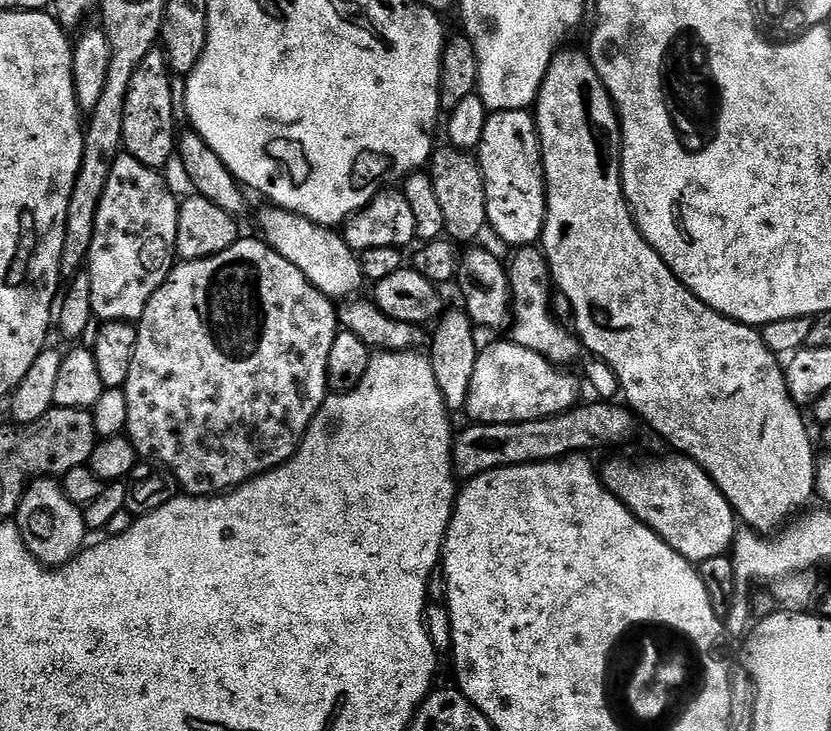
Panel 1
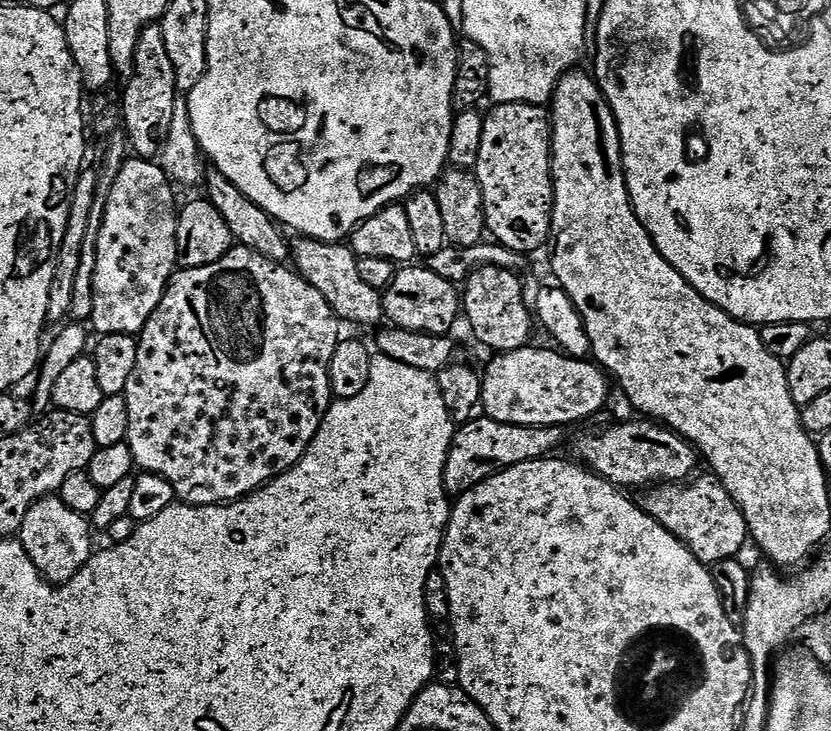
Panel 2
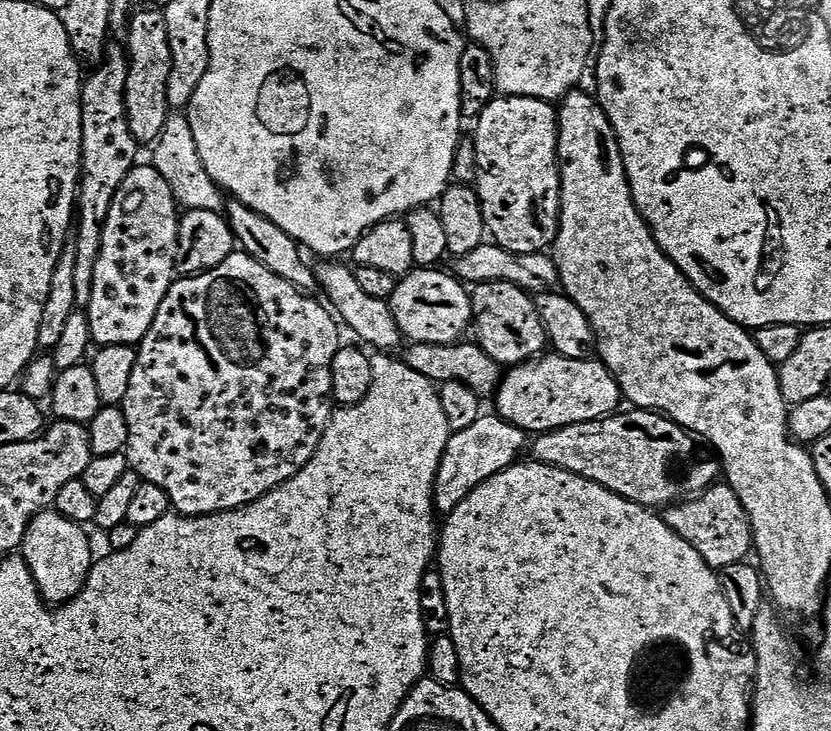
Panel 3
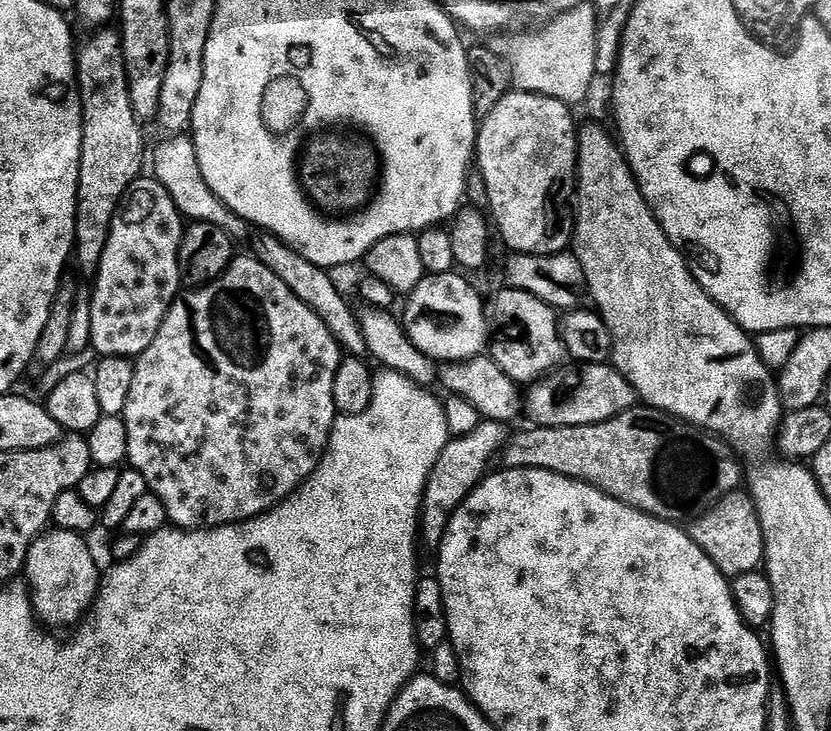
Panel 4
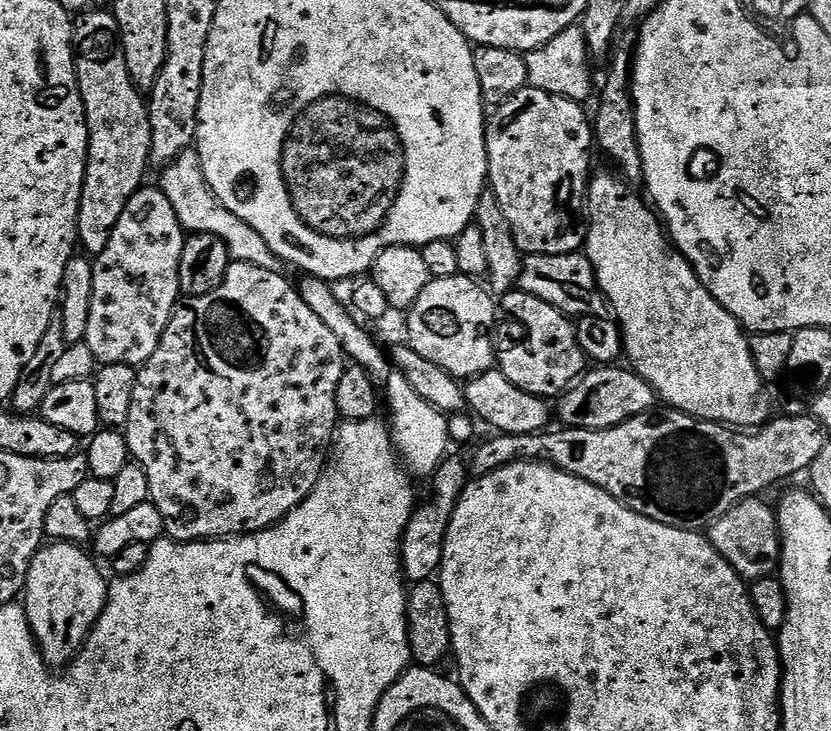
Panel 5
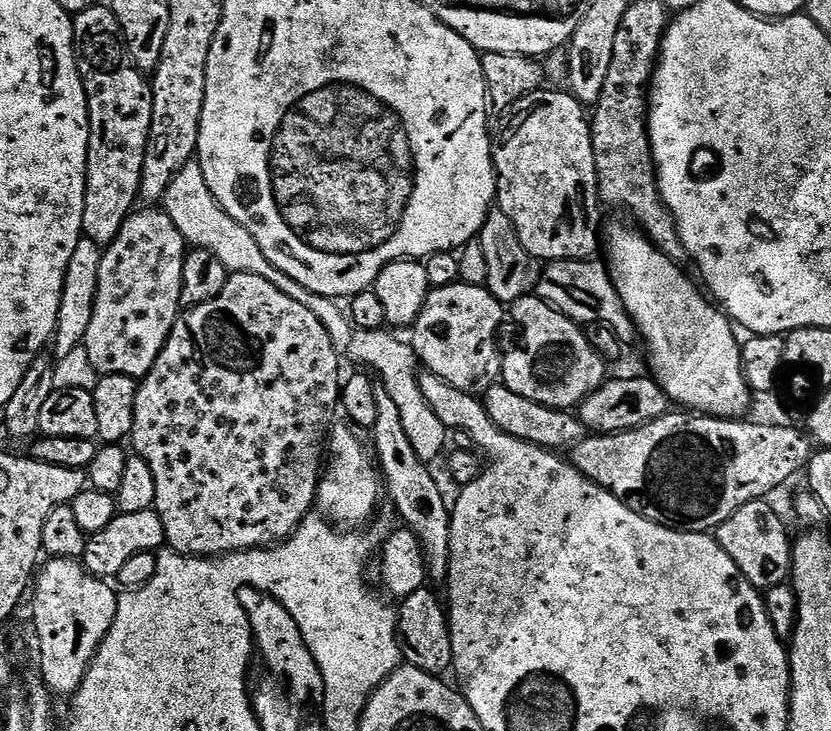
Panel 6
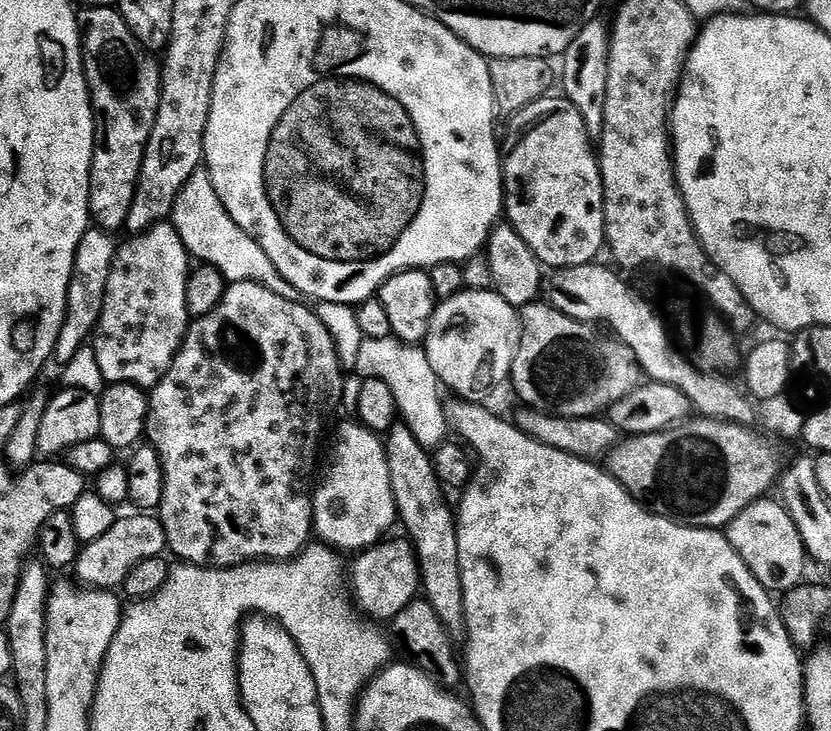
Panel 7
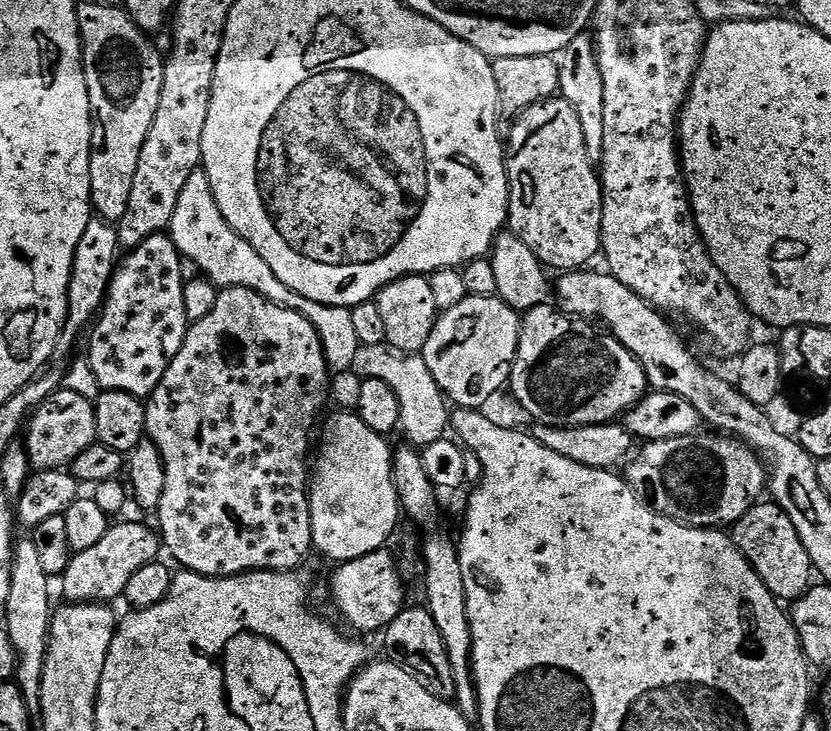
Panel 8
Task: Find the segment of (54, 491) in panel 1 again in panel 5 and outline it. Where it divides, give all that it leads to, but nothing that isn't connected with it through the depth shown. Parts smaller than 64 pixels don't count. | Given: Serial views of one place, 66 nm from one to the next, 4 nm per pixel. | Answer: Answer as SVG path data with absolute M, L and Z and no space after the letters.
M45 543L30 562L30 570L26 574L22 593L24 613L28 619L28 625L32 627L36 643L40 646L40 652L44 655L44 661L53 669L60 667L63 669L79 656L81 648L84 647L92 632L92 627L96 625L108 604L109 581L104 580L99 566L95 564L97 561L91 555L88 557L84 551L85 549L79 544Z

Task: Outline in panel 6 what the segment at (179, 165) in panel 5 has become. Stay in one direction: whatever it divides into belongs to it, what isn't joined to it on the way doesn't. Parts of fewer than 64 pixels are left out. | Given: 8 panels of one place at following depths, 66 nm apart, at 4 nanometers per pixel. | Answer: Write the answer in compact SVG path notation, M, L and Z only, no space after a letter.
M193 162L182 166L182 170L178 170L178 174L174 174L164 195L162 207L164 213L170 218L170 222L174 222L174 226L178 226L182 238L192 248L201 248L209 252L229 273L258 274L258 278L266 278L266 282L278 286L278 290L282 290L282 294L290 294L290 298L294 298L294 302L306 306L306 310L310 310L310 314L314 314L314 318L318 318L318 322L322 322L322 326L334 342L336 351L341 354L347 353L354 331L349 313L345 309L343 312L336 305L339 303L333 297L314 294L310 290L306 290L301 284L294 282L294 278L282 274L282 270L274 267L270 258L266 258L266 254L262 254L262 246L258 246L258 242L254 242L250 230L246 230L241 224L234 222L234 218L230 218L230 214L226 214L226 210L218 202L218 198L214 198L210 186L206 186L206 174L202 174L200 163Z

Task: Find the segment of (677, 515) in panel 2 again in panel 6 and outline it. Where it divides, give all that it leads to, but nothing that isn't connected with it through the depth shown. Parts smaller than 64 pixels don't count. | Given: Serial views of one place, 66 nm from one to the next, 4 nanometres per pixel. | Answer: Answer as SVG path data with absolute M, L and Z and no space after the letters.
M767 499L746 502L742 510L730 514L730 518L726 518L714 532L722 550L734 558L738 570L742 570L745 578L761 590L787 584L792 575L793 541L790 536L788 540L788 528L783 518L768 503Z

